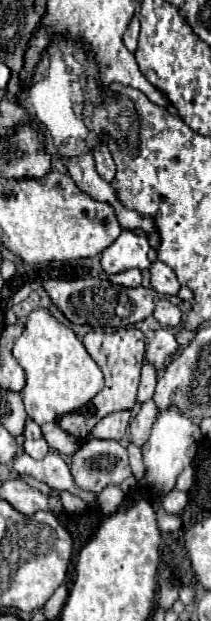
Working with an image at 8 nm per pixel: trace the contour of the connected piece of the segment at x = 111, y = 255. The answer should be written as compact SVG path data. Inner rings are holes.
M122 230L118 240L102 252L102 268L106 274L118 274L130 268L148 268L148 238L144 234L134 234L130 230Z

